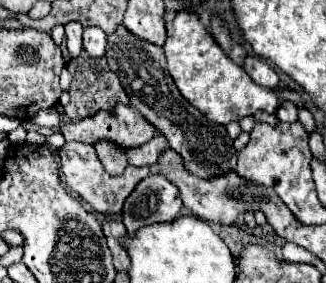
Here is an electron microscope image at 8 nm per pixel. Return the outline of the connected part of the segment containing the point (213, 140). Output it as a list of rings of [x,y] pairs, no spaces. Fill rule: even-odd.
[[[118,25],[116,31],[108,35],[106,61],[120,77],[120,83],[132,107],[162,135],[166,135],[170,147],[184,157],[188,171],[204,179],[234,171],[236,149],[232,147],[232,139],[228,137],[224,125],[210,123],[208,119],[204,119],[204,115],[196,111],[196,107],[190,107],[190,103],[180,95],[166,69],[162,47],[146,43],[144,39],[138,39],[134,33],[126,31],[124,25]]]

